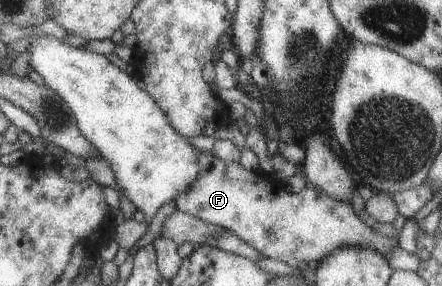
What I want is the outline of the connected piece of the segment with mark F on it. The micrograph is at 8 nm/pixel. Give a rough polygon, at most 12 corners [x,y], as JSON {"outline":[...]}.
{"outline":[[199,152],[177,209],[265,257],[398,247],[350,203]]}

